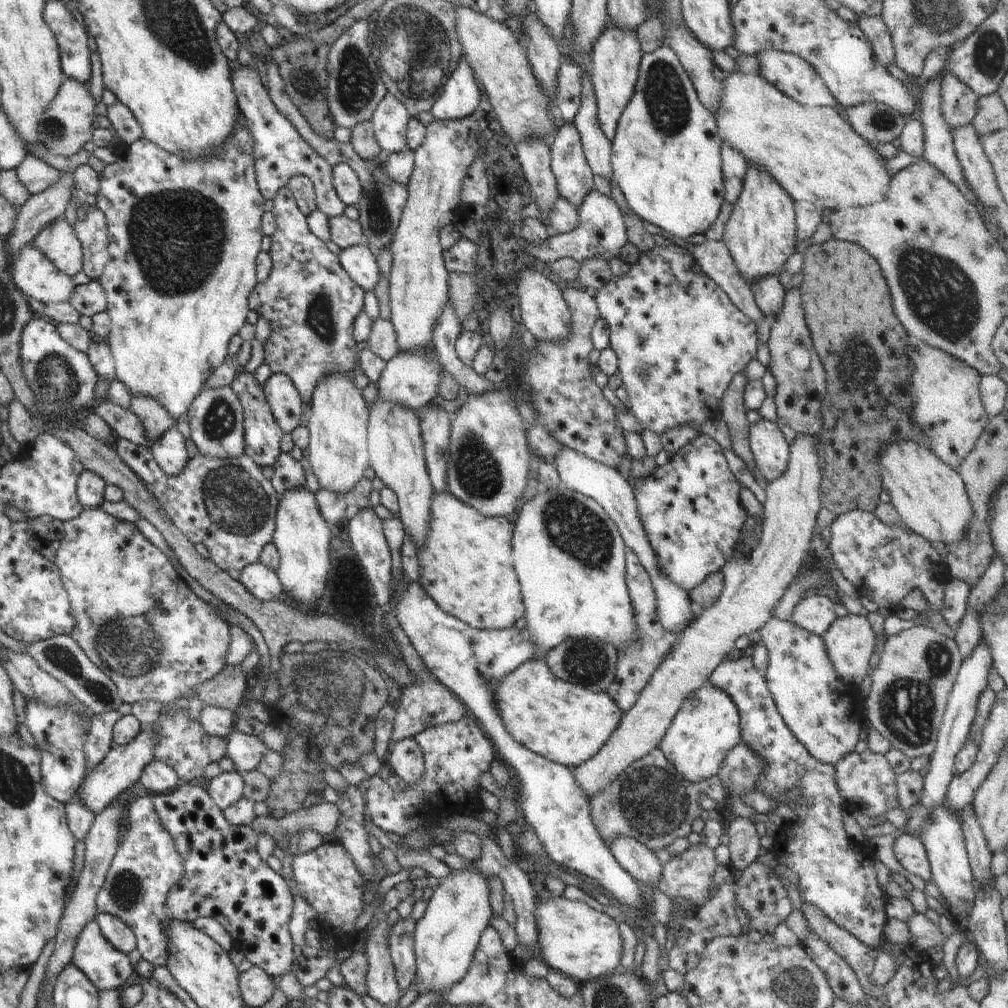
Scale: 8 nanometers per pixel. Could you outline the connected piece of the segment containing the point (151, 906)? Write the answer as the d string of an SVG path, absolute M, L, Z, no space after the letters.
M137 796L129 807L128 830L118 845L95 901L98 913L117 916L132 929L141 958L148 960L155 968L165 966L169 957L165 928L171 916L166 897L182 875L181 856L176 852L173 836L160 822L151 796Z

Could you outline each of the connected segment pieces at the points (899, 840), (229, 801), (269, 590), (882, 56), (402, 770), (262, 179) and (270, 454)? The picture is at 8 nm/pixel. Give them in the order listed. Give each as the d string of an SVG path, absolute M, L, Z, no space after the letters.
M908 832L894 836L893 845L896 860L914 876L920 876L926 883L932 882L930 862L922 841Z
M236 771L211 778L206 792L220 810L226 810L243 798L244 782Z
M261 562L248 565L242 569L239 581L261 601L274 601L282 599L285 588L273 570Z
M860 15L856 23L866 35L878 63L887 70L890 63L895 63L895 50L886 23L880 17L866 15Z
M414 737L396 741L389 756L388 765L407 785L414 784L422 776L425 769L422 749Z
M240 66L231 76L231 83L237 98L237 107L242 119L247 122L249 131L253 134L254 168L257 185L265 199L273 200L277 192L286 187L288 181L296 175L307 176L315 186L315 201L317 208L328 217L344 215L345 204L337 195L333 185L333 166L328 164L300 133L284 118L271 101L264 89L260 77L250 67Z
M241 368L236 373L230 387L238 396L243 406L243 431L245 438L245 454L250 457L260 468L262 466L274 466L278 456L280 456L280 441L282 440L282 429L276 424L276 419L270 410L266 395L255 376L255 373Z

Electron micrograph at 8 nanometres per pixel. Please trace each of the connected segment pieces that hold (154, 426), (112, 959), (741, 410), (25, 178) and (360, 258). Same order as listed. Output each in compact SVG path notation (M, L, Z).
M131 396L131 405L136 416L142 421L147 437L149 438L148 447L169 428L174 427L177 421L170 416L170 413L151 396Z
M95 918L78 937L71 960L99 991L124 988L135 967L128 955L110 944L101 933Z
M744 372L734 376L722 395L722 400L719 402L719 409L722 420L726 422L728 434L730 434L732 442L731 449L736 456L742 458L746 466L748 466L748 470L752 472L754 480L760 485L760 488L765 490L768 482L764 478L764 475L760 474L749 447L750 423L746 419L748 409L743 399L743 392L747 382Z
M30 154L24 157L15 171L17 179L31 195L43 193L61 180L61 171Z
M356 245L342 249L338 255L342 268L366 291L374 290L380 278L374 252L367 245Z

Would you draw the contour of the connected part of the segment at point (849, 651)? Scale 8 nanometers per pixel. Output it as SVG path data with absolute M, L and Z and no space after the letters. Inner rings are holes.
M848 613L847 616L837 617L821 637L824 639L828 656L838 676L847 683L855 684L857 688L864 677L870 674L868 661L878 646L866 615Z

